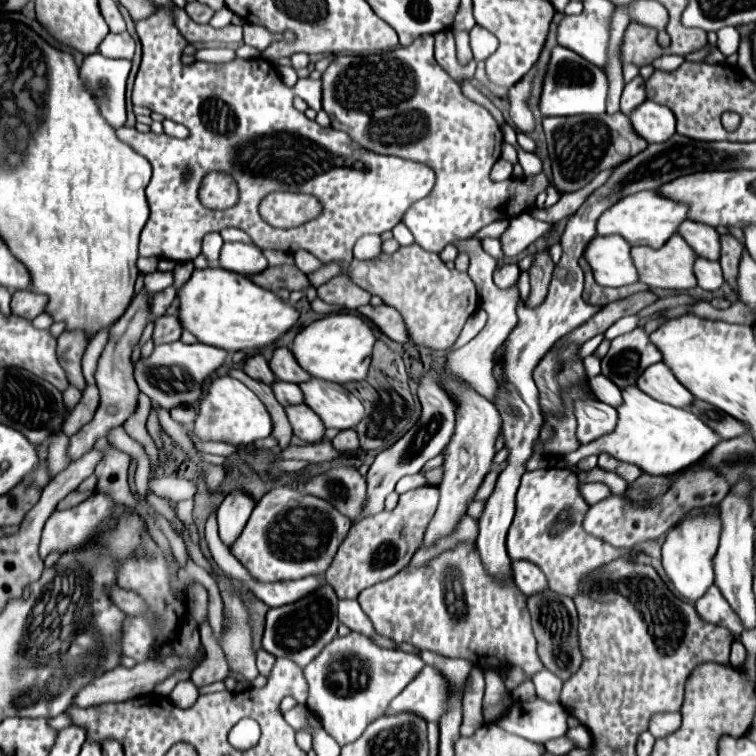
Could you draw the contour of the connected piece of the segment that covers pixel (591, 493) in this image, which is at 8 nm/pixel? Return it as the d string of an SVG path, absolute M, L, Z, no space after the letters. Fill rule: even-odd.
M580 484L580 492L582 492L584 500L592 506L592 504L604 500L610 494L610 488L606 484Z

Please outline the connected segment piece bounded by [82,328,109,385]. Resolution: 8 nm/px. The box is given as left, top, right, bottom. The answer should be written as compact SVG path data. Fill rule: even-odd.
M109 328L100 331L89 343L83 358L82 358L82 372L88 384L96 384L94 374L97 367L98 359L108 342Z

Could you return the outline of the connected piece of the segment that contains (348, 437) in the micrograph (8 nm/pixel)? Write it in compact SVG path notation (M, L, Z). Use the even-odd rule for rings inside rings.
M342 430L336 434L336 438L332 440L332 444L338 448L338 450L344 450L344 452L352 452L358 448L358 438L356 438L356 432L354 430Z

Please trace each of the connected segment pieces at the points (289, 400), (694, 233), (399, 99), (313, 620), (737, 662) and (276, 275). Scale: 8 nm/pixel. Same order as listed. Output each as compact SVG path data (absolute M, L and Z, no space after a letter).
M276 380L272 384L274 396L282 406L290 406L290 404L302 404L304 402L304 394L300 390L298 384L290 384L290 382L280 382Z
M684 220L678 228L678 234L686 240L686 244L692 250L696 250L698 256L704 256L708 260L718 260L718 256L720 256L720 234L712 226Z
M430 34L416 38L410 46L398 46L396 50L384 54L338 56L322 74L322 82L322 108L328 112L332 128L344 130L350 138L354 138L354 142L376 154L394 154L434 168L438 186L434 186L426 198L412 204L402 218L416 244L428 252L442 252L446 244L466 240L490 222L516 218L535 202L542 190L550 186L550 180L544 172L528 179L512 177L504 182L492 182L488 178L490 168L500 158L502 130L496 120L492 122L492 114L484 106L466 98L460 90L460 84L452 80L434 60L434 38Z
M326 582L306 598L294 604L286 604L280 608L270 608L266 616L266 630L264 630L264 650L270 652L276 658L288 658L296 662L300 668L304 668L320 650L332 642L338 630L338 618L336 618L336 592Z
M736 640L732 644L732 652L730 652L730 664L732 666L742 666L746 662L746 648L742 646L740 640Z
M282 264L282 266L266 268L264 272L252 276L252 280L258 286L272 290L272 292L276 292L280 288L288 288L292 292L292 290L304 290L304 288L312 286L308 276L302 274L294 264Z

